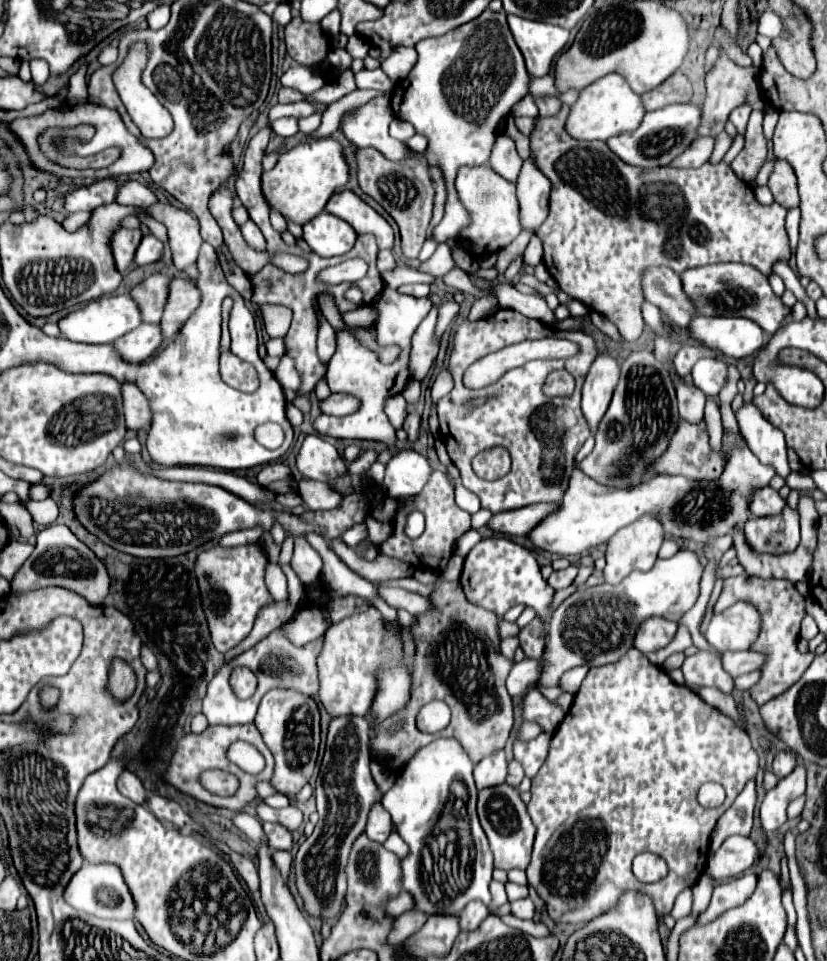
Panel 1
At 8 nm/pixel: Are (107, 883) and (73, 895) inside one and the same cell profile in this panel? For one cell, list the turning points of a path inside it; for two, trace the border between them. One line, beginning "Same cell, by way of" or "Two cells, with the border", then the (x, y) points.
Same cell, by way of (91, 876)

